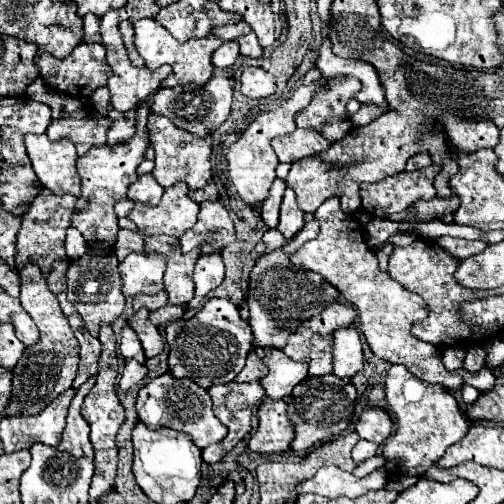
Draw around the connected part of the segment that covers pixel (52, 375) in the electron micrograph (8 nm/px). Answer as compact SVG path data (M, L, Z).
M26 265L20 271L22 285L20 285L20 303L24 311L34 319L40 339L26 347L24 355L18 359L12 371L12 397L4 411L6 417L32 417L44 411L58 395L72 387L78 369L78 341L58 305L56 295L48 289L46 279L42 277L36 265Z

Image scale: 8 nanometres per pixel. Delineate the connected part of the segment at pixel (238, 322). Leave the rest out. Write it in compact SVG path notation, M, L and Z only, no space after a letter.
M214 297L194 317L178 319L178 321L174 321L174 323L170 323L166 327L166 343L170 347L170 357L168 357L170 373L174 377L178 377L178 379L188 377L188 379L196 381L204 389L210 389L212 385L218 385L218 383L230 383L230 381L234 381L234 377L246 365L246 357L250 353L252 341L254 341L252 329L248 325L248 321L240 317L240 309L230 299Z

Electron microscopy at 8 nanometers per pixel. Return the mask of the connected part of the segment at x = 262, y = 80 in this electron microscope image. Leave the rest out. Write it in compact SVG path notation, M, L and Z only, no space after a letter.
M246 67L242 71L242 79L240 79L240 91L246 97L268 97L276 91L276 79L272 73L264 71L262 67Z

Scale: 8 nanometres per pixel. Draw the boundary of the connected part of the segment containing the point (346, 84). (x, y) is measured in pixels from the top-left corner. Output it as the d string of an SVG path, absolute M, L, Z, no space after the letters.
M342 77L340 81L332 79L328 83L328 89L322 89L316 93L312 103L296 113L296 125L300 129L316 129L322 131L322 127L338 117L346 119L346 103L360 91L360 83L356 79Z

